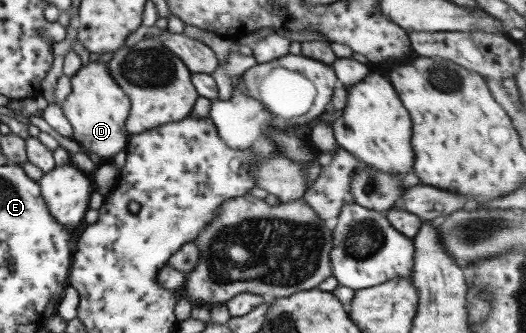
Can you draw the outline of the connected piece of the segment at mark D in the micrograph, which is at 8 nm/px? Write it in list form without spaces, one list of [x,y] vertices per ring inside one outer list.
[[[97,61],[82,66],[78,73],[71,77],[71,92],[64,99],[61,111],[72,125],[71,139],[76,141],[82,150],[90,155],[95,153],[105,161],[109,161],[118,151],[126,149],[129,134],[126,131],[126,120],[131,108],[129,97],[118,87],[108,71],[108,63]]]

